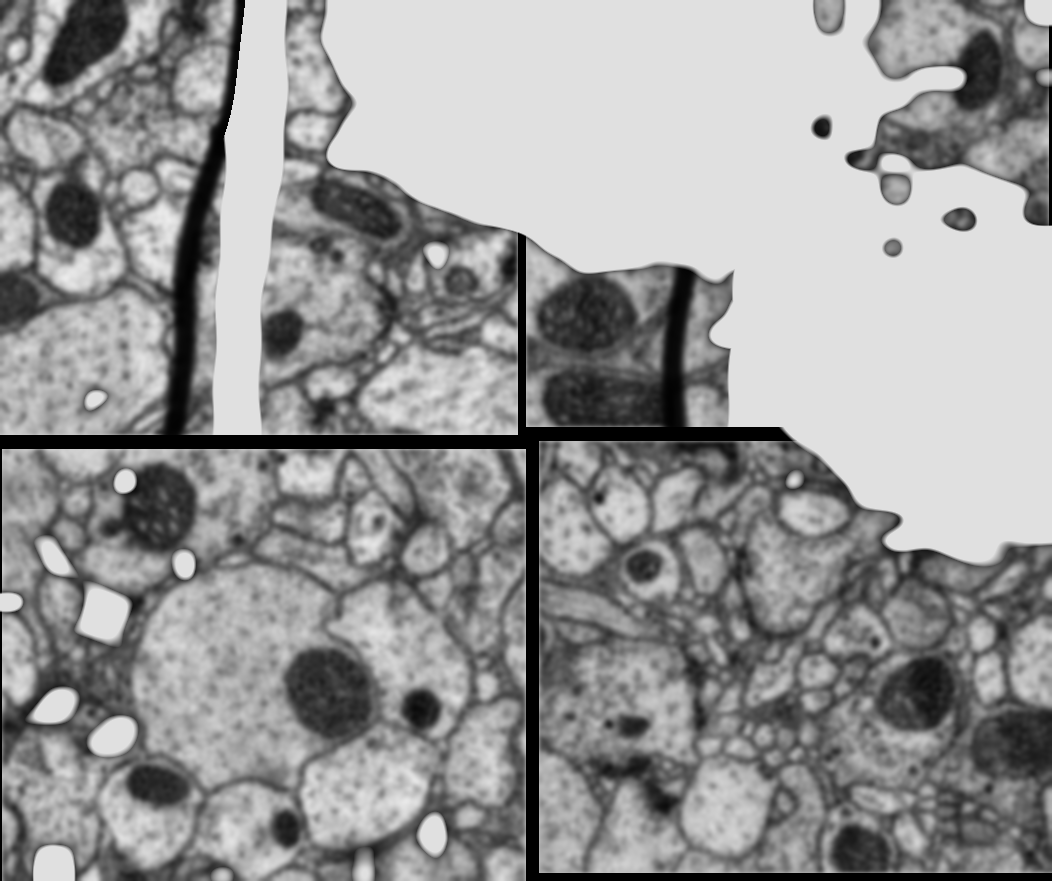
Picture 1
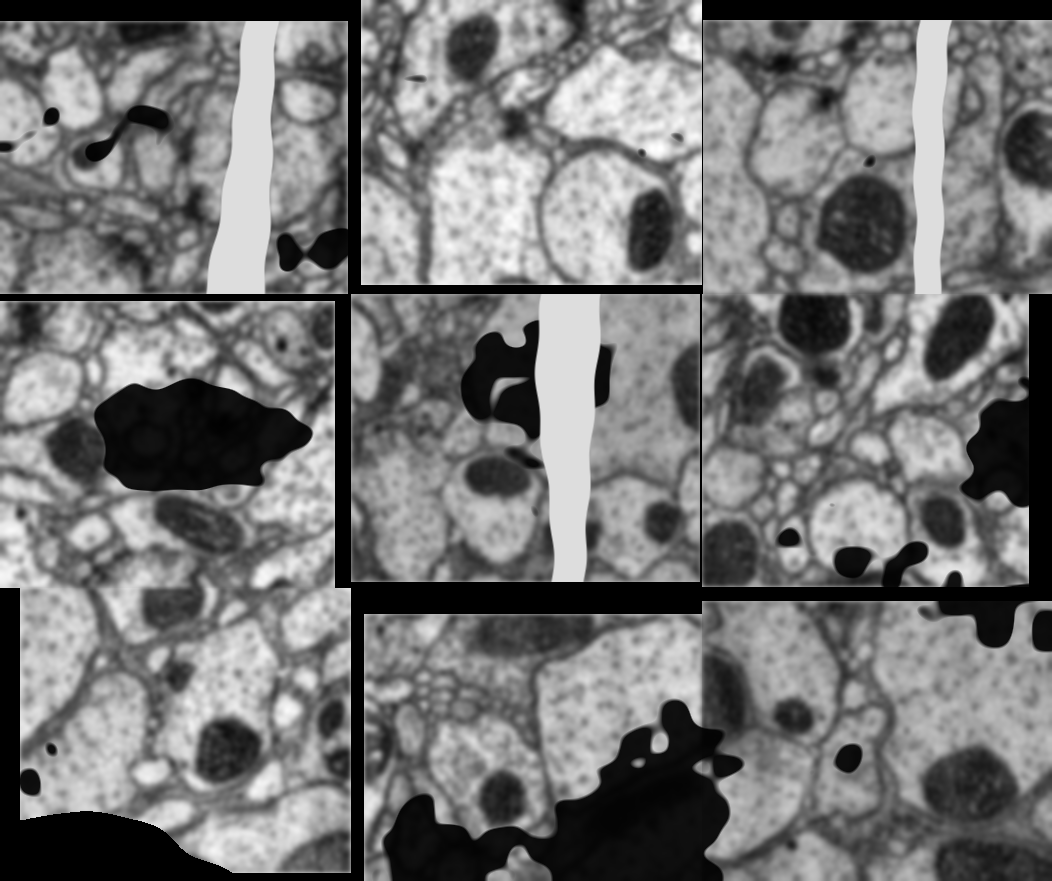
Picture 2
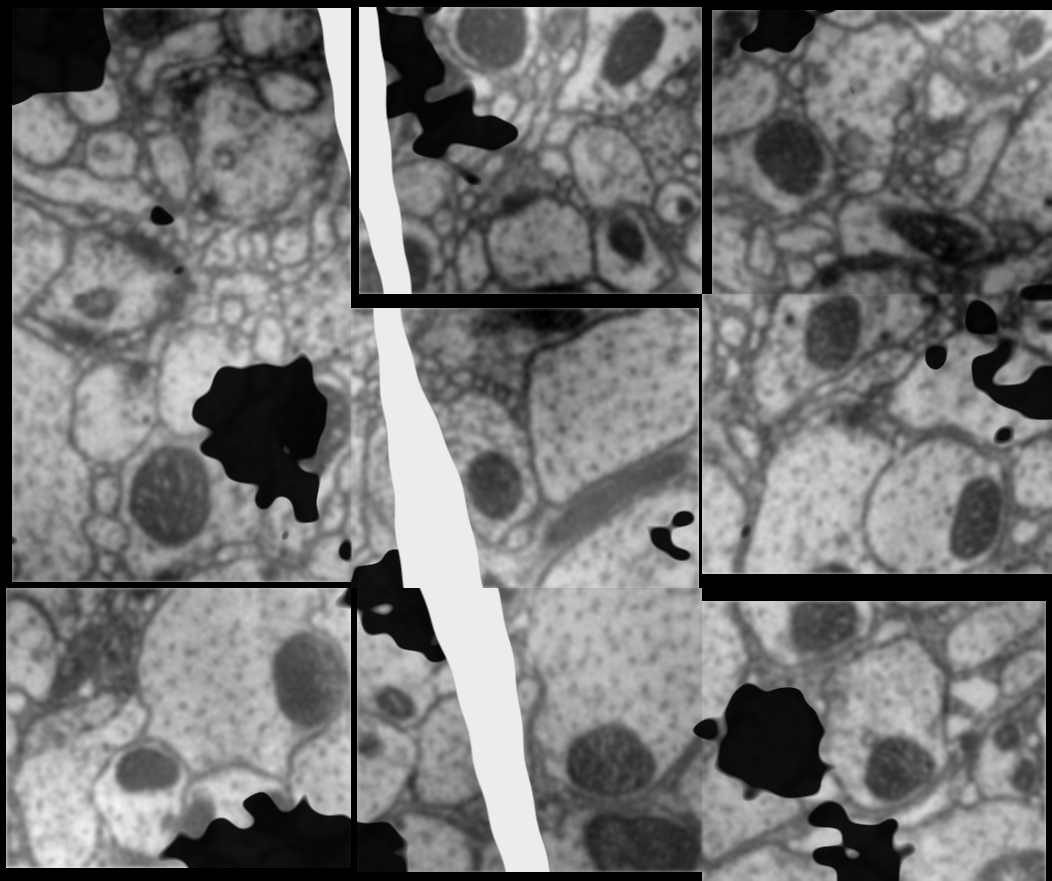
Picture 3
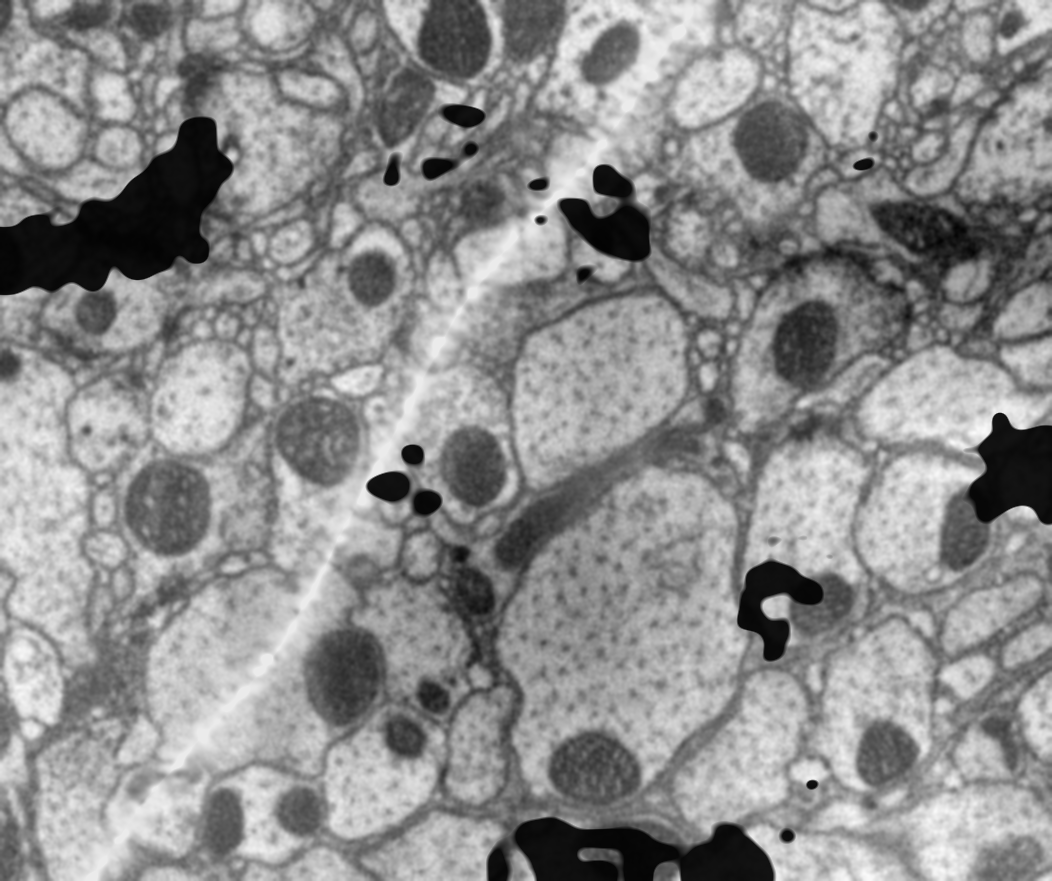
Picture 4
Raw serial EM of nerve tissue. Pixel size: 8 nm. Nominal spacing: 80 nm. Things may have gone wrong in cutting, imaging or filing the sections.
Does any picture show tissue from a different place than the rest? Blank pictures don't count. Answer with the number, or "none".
none

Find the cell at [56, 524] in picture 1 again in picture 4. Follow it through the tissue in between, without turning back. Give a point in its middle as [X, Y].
[107, 547]

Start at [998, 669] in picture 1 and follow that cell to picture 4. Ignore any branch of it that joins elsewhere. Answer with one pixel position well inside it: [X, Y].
[442, 282]

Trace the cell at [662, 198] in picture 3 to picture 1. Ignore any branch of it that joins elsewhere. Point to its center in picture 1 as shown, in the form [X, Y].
[138, 189]

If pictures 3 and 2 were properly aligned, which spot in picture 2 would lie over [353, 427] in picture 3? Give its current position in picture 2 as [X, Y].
[411, 729]

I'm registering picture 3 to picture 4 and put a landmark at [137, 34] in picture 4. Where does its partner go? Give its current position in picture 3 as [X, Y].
[123, 39]

